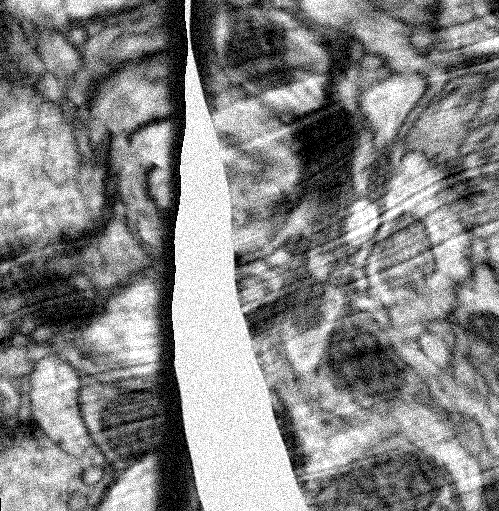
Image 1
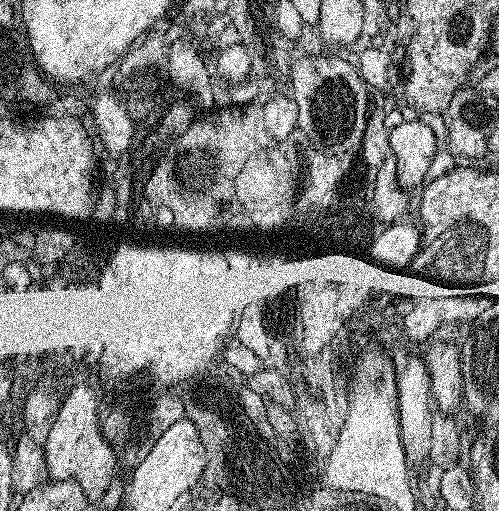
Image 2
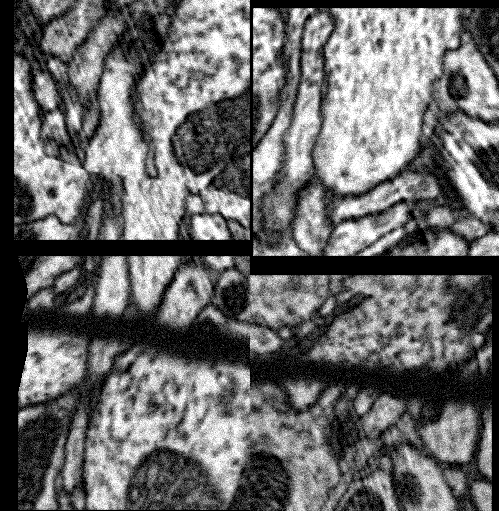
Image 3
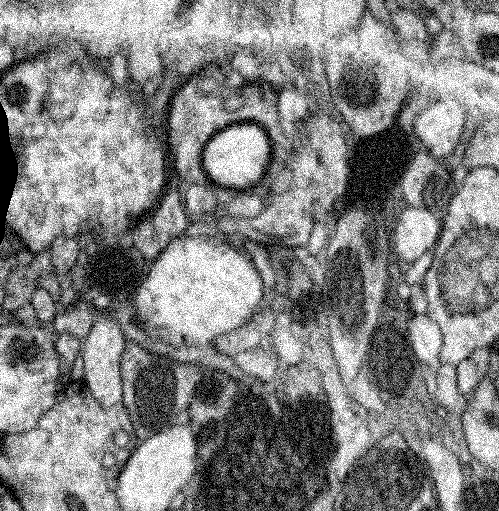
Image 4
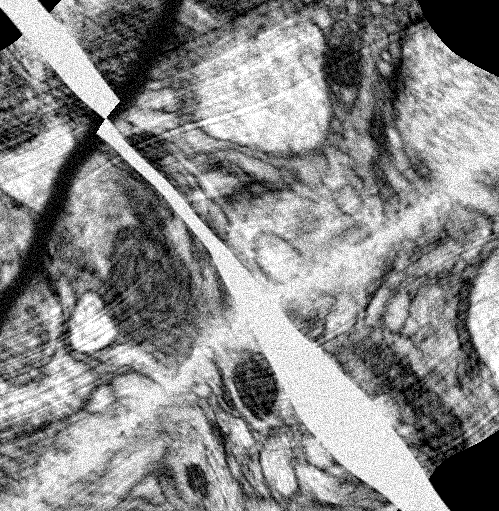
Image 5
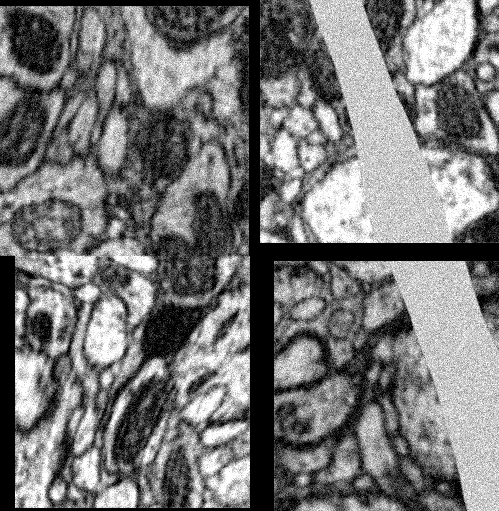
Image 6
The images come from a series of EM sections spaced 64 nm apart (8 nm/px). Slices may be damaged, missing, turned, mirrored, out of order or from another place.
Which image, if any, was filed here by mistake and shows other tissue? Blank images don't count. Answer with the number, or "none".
3

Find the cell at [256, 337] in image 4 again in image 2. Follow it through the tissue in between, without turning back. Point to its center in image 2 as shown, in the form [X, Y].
[245, 360]

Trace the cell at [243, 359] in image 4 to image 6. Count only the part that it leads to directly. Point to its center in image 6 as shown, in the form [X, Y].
[301, 122]

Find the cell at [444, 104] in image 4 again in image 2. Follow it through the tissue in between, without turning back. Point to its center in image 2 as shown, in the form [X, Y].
[416, 145]

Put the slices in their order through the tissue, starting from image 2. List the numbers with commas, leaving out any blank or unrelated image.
2, 5, 6, 1, 4

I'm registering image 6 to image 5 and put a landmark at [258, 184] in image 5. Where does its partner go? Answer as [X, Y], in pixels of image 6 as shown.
[306, 269]

